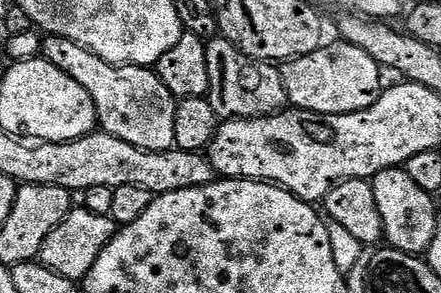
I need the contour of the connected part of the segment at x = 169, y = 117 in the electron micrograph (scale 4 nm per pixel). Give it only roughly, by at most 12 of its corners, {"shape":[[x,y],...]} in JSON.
{"shape":[[59,36],[41,55],[74,78],[101,131],[174,148],[179,101],[157,71],[109,64]]}

